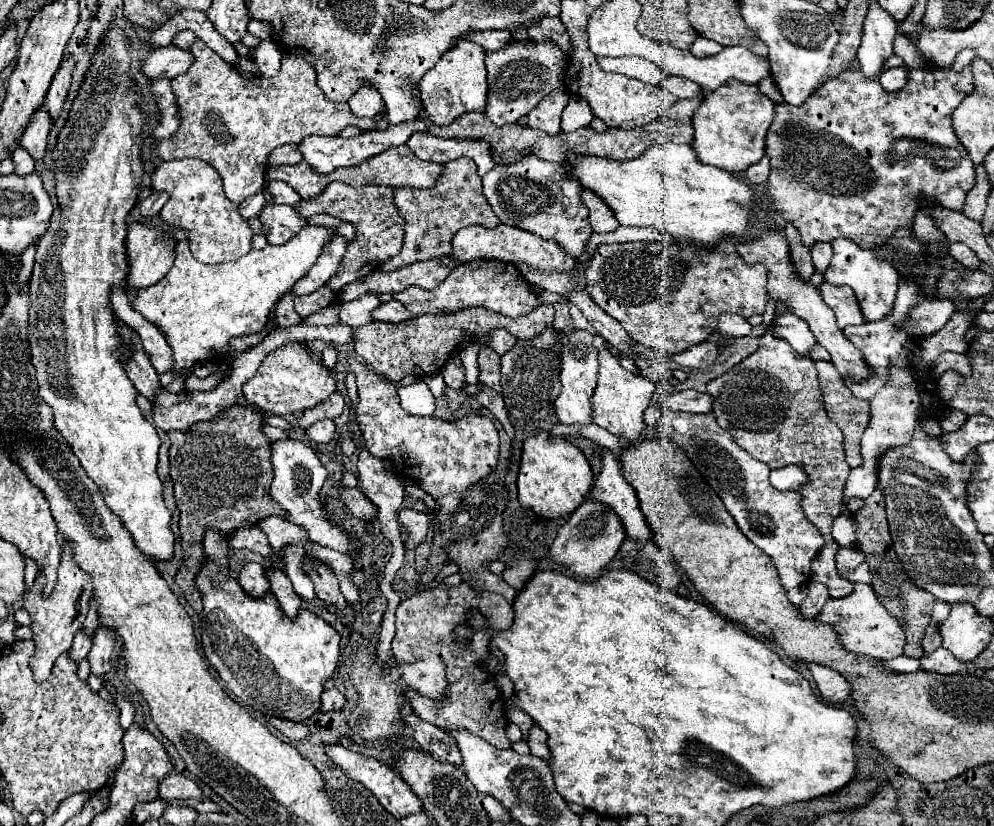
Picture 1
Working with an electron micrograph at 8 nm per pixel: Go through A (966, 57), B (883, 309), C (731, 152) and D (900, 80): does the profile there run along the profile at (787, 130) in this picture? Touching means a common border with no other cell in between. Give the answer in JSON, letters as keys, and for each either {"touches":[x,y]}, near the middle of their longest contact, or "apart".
{"A":{"touches":[957,69]},"B":{"touches":[851,239]},"C":{"touches":[768,129]},"D":{"touches":[899,89]}}

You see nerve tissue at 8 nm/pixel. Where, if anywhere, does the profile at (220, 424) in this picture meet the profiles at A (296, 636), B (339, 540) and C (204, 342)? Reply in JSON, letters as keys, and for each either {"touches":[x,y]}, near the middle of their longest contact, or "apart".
{"A":{"touches":[205,563]},"B":{"touches":[272,480]},"C":"apart"}

